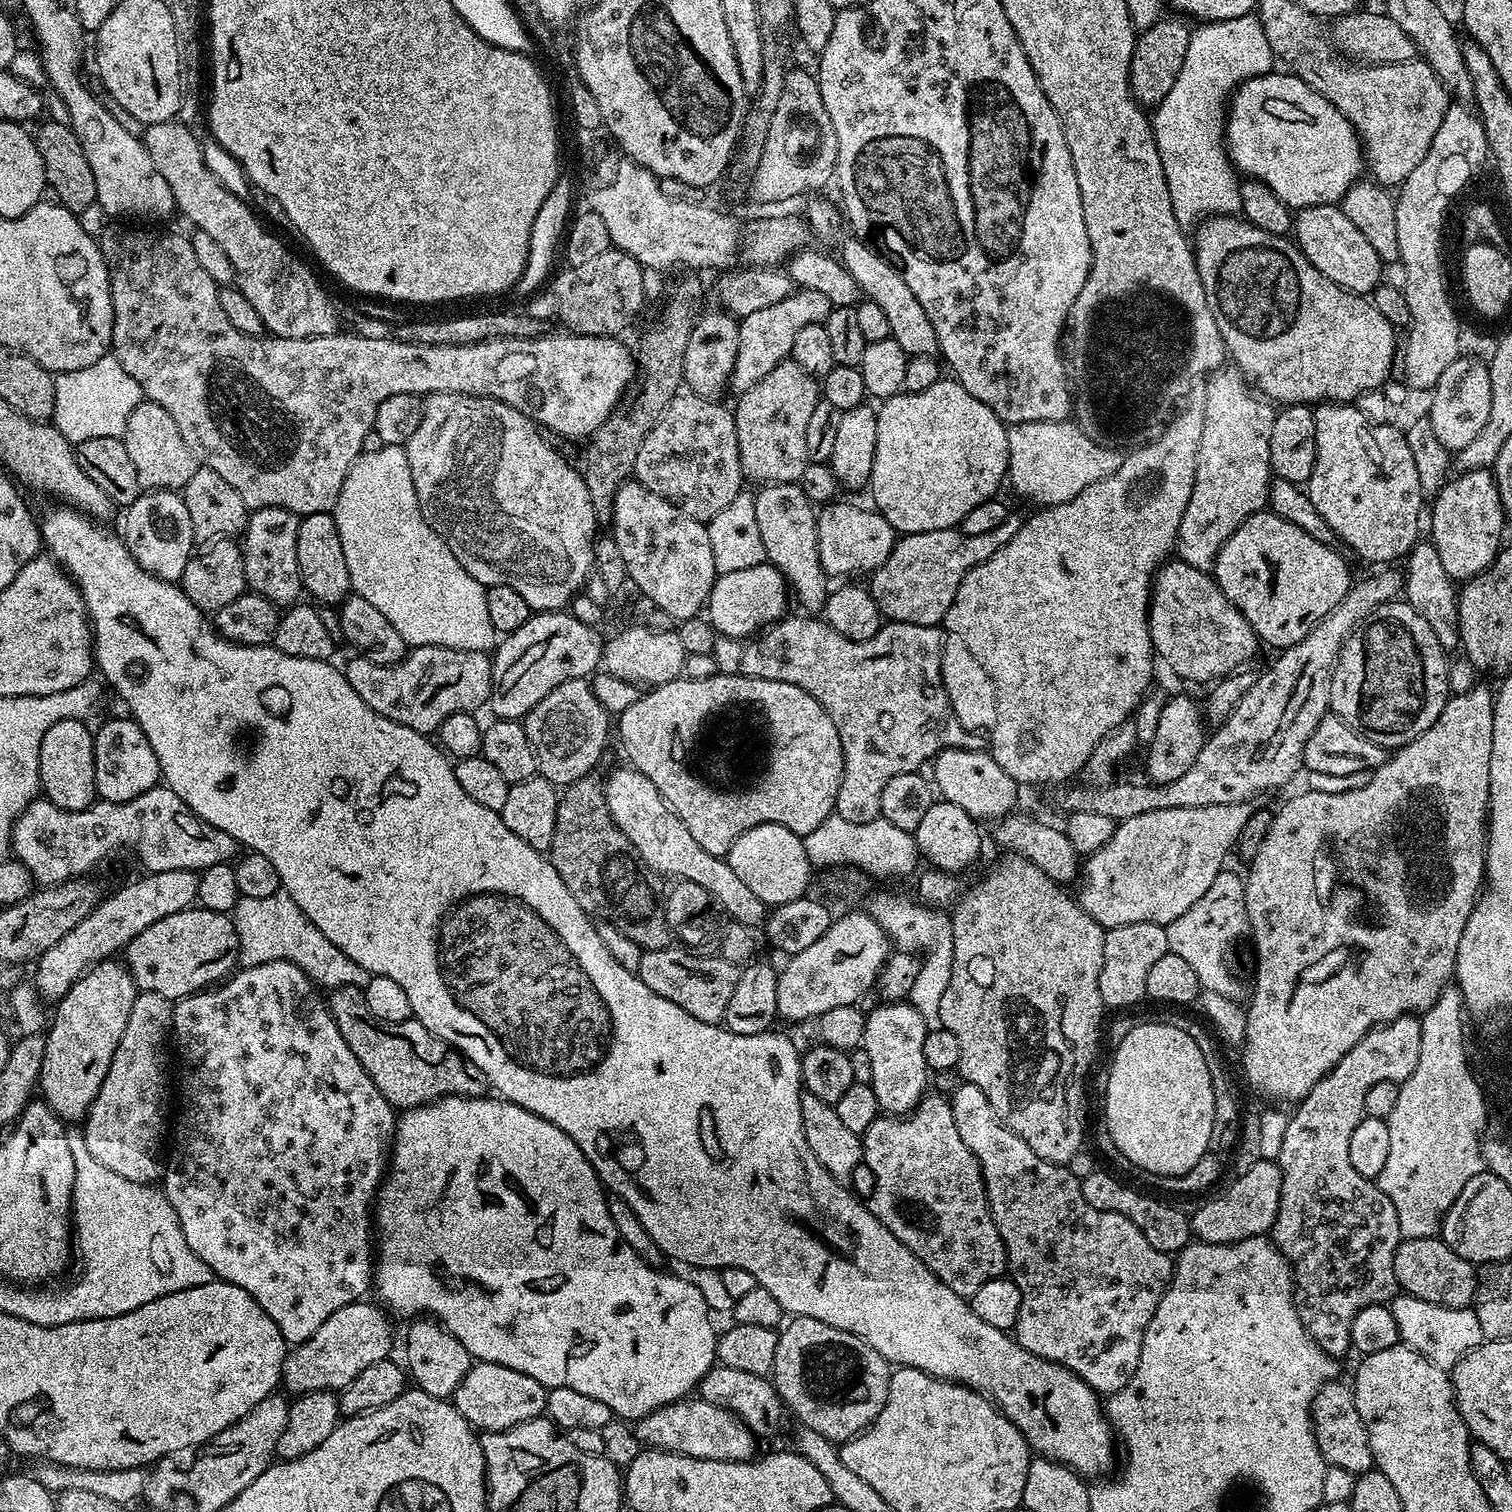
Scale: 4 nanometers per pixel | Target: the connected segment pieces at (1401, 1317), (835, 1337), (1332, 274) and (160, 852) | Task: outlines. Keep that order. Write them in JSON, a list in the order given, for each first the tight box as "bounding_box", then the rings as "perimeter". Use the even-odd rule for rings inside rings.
[{"bounding_box":[1390,1294,1486,1370],"perimeter":[[[1407,1294],[1393,1296],[1390,1307],[1394,1322],[1398,1322],[1401,1341],[1439,1368],[1451,1370],[1463,1356],[1470,1354],[1470,1350],[1483,1344],[1486,1339],[1482,1334],[1482,1326],[1478,1326],[1475,1307],[1438,1306],[1434,1302],[1422,1302],[1422,1298]]]},{"bounding_box":[770,1316,893,1442],"perimeter":[[[798,1316],[789,1319],[779,1329],[770,1381],[783,1401],[783,1407],[789,1413],[792,1411],[803,1427],[818,1430],[818,1434],[822,1434],[822,1438],[827,1440],[843,1442],[852,1439],[876,1421],[886,1402],[892,1374],[893,1369],[888,1360],[882,1358],[882,1354],[878,1354],[874,1346],[870,1346],[854,1333],[826,1326],[826,1322],[818,1318]]]},{"bounding_box":[1292,204,1381,294],"perimeter":[[[1315,204],[1299,209],[1292,221],[1294,243],[1303,252],[1310,263],[1315,266],[1330,282],[1334,282],[1339,288],[1345,288],[1348,292],[1371,294],[1376,291],[1376,285],[1381,283],[1380,256],[1366,242],[1362,230],[1346,218],[1346,214],[1336,204]]]},{"bounding_box":[11,786,238,886],"perimeter":[[[157,786],[146,790],[146,794],[138,794],[130,802],[110,802],[100,800],[90,805],[86,810],[67,812],[47,798],[31,800],[22,810],[22,814],[12,824],[12,846],[11,855],[30,870],[33,881],[40,886],[51,886],[61,884],[67,880],[87,877],[92,874],[99,864],[107,860],[116,860],[123,852],[133,852],[140,859],[140,864],[145,873],[161,872],[162,870],[190,870],[201,873],[210,866],[227,864],[237,855],[238,845],[226,830],[218,830],[218,826],[210,826],[174,790],[166,786]]]}]

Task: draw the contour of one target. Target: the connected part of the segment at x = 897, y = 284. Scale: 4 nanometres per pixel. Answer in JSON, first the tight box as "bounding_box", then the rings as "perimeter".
{"bounding_box":[838,238,940,357],"perimeter":[[[860,238],[851,239],[841,242],[838,259],[847,272],[854,274],[854,282],[858,282],[861,293],[878,306],[882,306],[886,319],[890,321],[892,331],[890,339],[898,342],[898,346],[902,346],[902,350],[908,357],[935,357],[940,351],[938,334],[934,334],[934,326],[930,322],[929,316],[926,315],[926,310],[922,310],[918,298],[914,298],[910,286],[906,286],[899,267],[887,255],[877,251],[871,243]]]}

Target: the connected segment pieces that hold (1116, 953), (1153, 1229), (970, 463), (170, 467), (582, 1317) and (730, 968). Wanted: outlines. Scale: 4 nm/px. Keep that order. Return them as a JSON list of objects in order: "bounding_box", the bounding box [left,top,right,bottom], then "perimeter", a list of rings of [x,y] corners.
[{"bounding_box":[1098,922,1168,1010],"perimeter":[[[1130,922],[1130,926],[1114,926],[1104,933],[1102,970],[1098,974],[1098,990],[1105,1009],[1128,1010],[1131,1004],[1146,997],[1146,977],[1154,962],[1168,953],[1166,927],[1154,922]]]},{"bounding_box":[1080,1170,1193,1254],"perimeter":[[[1097,1170],[1086,1174],[1086,1178],[1080,1182],[1082,1198],[1094,1206],[1094,1210],[1099,1212],[1113,1212],[1122,1214],[1122,1218],[1130,1218],[1142,1234],[1146,1234],[1146,1242],[1154,1246],[1154,1250],[1162,1250],[1169,1254],[1179,1254],[1193,1239],[1192,1221],[1189,1213],[1183,1212],[1180,1208],[1175,1208],[1172,1204],[1163,1204],[1160,1200],[1155,1200],[1152,1196],[1147,1196],[1144,1192],[1139,1192],[1136,1188],[1131,1188],[1128,1184],[1123,1184],[1116,1176],[1111,1176],[1108,1172]]]},{"bounding_box":[870,378,1008,534],"perimeter":[[[942,378],[934,382],[934,386],[929,386],[927,390],[918,390],[917,392],[903,391],[899,396],[892,396],[889,400],[883,401],[876,408],[876,449],[874,450],[874,470],[870,481],[872,488],[872,500],[875,511],[882,513],[886,522],[895,528],[897,533],[907,534],[909,532],[929,532],[930,530],[946,530],[947,528],[956,528],[974,510],[974,506],[982,506],[982,502],[993,499],[1000,488],[1000,483],[1005,483],[1008,474],[1008,428],[1003,420],[1000,420],[974,394],[970,394],[954,378]]]},{"bounding_box":[122,399,198,490],"perimeter":[[[141,399],[138,406],[134,406],[134,414],[126,422],[126,430],[122,437],[126,451],[129,452],[131,460],[134,461],[134,470],[138,470],[138,482],[144,490],[183,490],[186,482],[194,478],[198,467],[198,461],[190,446],[182,442],[182,434],[178,434],[178,426],[162,406],[153,400]]]},{"bounding_box":[374,1095,718,1422],"perimeter":[[[491,1095],[482,1096],[444,1096],[441,1100],[433,1100],[430,1104],[423,1104],[417,1108],[409,1108],[399,1113],[396,1122],[396,1135],[392,1137],[392,1147],[390,1149],[390,1167],[387,1169],[386,1175],[380,1185],[380,1191],[374,1201],[374,1296],[381,1305],[393,1317],[408,1316],[407,1318],[428,1317],[450,1330],[450,1334],[454,1334],[454,1338],[458,1338],[458,1342],[462,1342],[462,1346],[466,1346],[466,1350],[472,1355],[473,1361],[481,1364],[497,1364],[498,1366],[510,1366],[510,1370],[518,1370],[518,1374],[526,1374],[530,1378],[534,1378],[534,1382],[538,1382],[542,1387],[549,1388],[569,1388],[570,1390],[578,1390],[582,1394],[587,1394],[590,1398],[598,1398],[598,1402],[606,1402],[606,1406],[610,1406],[613,1417],[629,1422],[641,1420],[646,1414],[650,1414],[659,1408],[665,1408],[667,1404],[673,1404],[676,1400],[683,1400],[689,1395],[691,1390],[699,1389],[700,1380],[713,1368],[717,1363],[716,1359],[716,1342],[718,1339],[718,1328],[712,1325],[713,1317],[710,1315],[709,1308],[702,1293],[698,1290],[698,1286],[693,1284],[691,1279],[683,1280],[680,1276],[671,1276],[668,1272],[659,1272],[656,1266],[649,1261],[644,1260],[632,1247],[622,1238],[622,1234],[618,1234],[618,1226],[614,1226],[614,1218],[610,1218],[610,1210],[608,1209],[609,1197],[606,1195],[606,1189],[600,1182],[600,1175],[594,1170],[594,1166],[586,1158],[586,1154],[582,1154],[582,1150],[578,1150],[578,1146],[574,1142],[574,1138],[570,1138],[570,1134],[566,1134],[562,1130],[558,1130],[558,1126],[554,1126],[550,1122],[546,1122],[546,1118],[538,1118],[538,1114],[534,1114],[530,1110],[526,1110],[517,1104],[511,1104],[509,1100],[503,1098],[495,1098],[491,1100]]]},{"bounding_box":[638,946,740,1024],"perimeter":[[[669,946],[658,950],[642,951],[638,975],[642,982],[646,982],[646,986],[650,986],[650,990],[654,990],[654,994],[662,998],[670,998],[670,1002],[674,1002],[674,1006],[682,1006],[686,1014],[694,1014],[698,1022],[720,1024],[726,1014],[726,1005],[734,995],[734,986],[738,983],[740,968],[726,962],[718,954],[697,954],[683,946]]]}]

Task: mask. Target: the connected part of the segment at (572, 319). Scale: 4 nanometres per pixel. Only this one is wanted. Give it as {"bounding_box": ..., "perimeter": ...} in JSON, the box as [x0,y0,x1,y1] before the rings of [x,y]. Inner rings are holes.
{"bounding_box":[549,249,646,336],"perimeter":[[[608,249],[598,254],[595,258],[579,265],[565,267],[549,281],[554,287],[554,304],[558,306],[556,320],[563,323],[569,331],[585,336],[618,336],[626,329],[630,322],[639,314],[646,296],[646,284],[644,282],[645,271],[643,266],[632,256],[620,249]]]}

